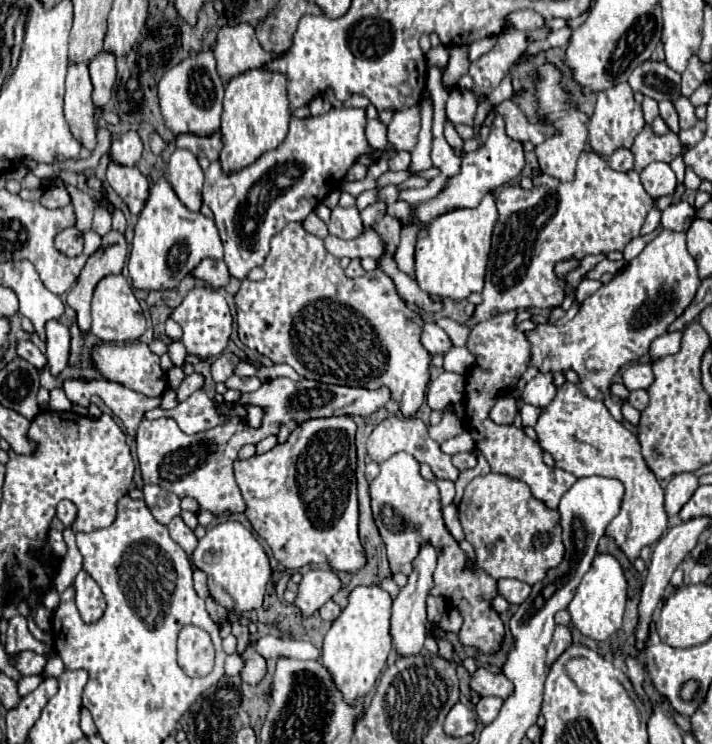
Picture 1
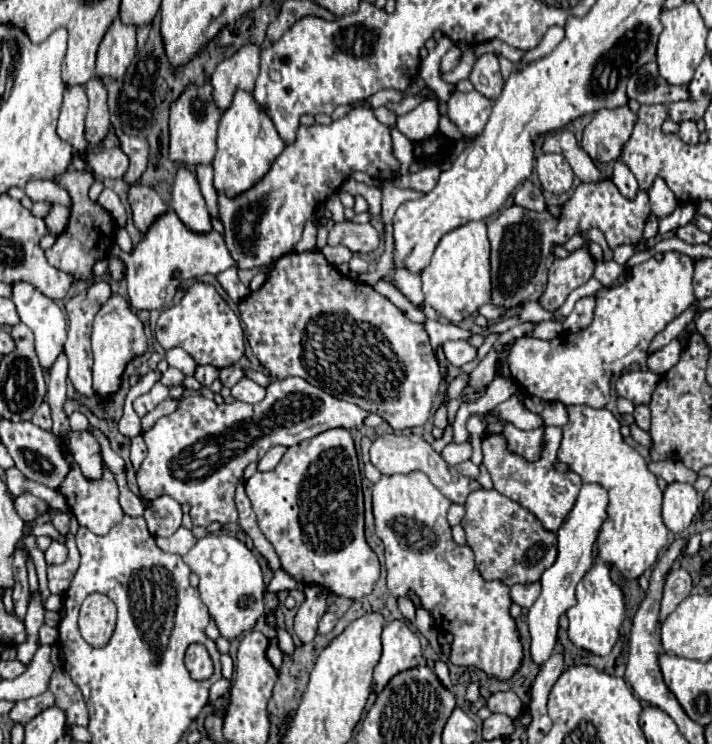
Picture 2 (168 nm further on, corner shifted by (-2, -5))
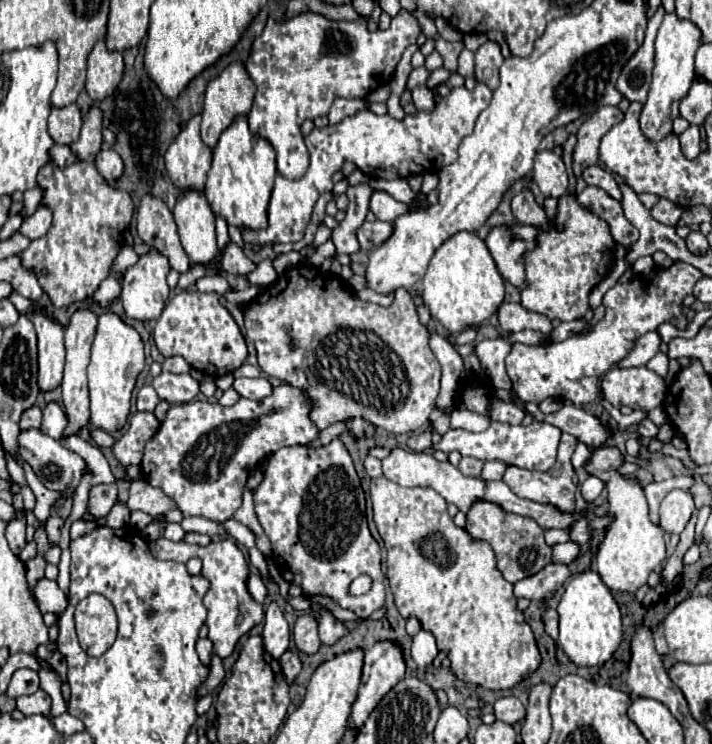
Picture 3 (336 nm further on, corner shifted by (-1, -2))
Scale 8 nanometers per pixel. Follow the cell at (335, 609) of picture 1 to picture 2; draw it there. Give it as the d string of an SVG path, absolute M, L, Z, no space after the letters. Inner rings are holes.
M325 613L325 615L321 617L321 621L319 621L319 633L321 633L321 635L327 635L329 631L333 631L335 623L337 623L337 615L335 615L335 613Z

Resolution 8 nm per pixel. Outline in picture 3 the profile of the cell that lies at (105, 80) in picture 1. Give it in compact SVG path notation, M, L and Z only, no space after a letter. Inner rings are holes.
M94 104L82 122L80 138L70 146L78 154L80 162L70 168L46 164L38 172L38 186L44 188L42 202L52 208L54 220L48 234L40 240L32 240L20 256L22 264L38 274L44 292L58 308L82 302L86 296L96 292L100 282L108 276L116 254L124 246L122 234L134 214L130 194L106 184L94 166L94 158L102 146L102 128L102 110ZM44 268L48 270L46 276L42 276Z

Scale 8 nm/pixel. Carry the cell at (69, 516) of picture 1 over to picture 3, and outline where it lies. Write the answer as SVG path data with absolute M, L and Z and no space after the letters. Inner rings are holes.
M50 516L44 526L46 526L46 534L48 534L50 544L58 544L60 532L62 532L62 526L64 526L64 518L60 518L60 516Z

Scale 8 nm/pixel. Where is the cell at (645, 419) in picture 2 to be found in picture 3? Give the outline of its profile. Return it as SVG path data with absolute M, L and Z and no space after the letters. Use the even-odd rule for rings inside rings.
M644 418L644 420L638 422L638 434L640 434L642 438L652 438L652 436L658 434L658 428L654 426L654 422L652 422L650 418Z

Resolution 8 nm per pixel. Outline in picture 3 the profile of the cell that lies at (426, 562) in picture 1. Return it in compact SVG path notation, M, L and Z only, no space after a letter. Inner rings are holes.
M382 640L374 644L364 656L362 684L358 690L358 700L352 706L350 726L360 728L382 696L394 688L406 674L406 662L402 648L394 640Z

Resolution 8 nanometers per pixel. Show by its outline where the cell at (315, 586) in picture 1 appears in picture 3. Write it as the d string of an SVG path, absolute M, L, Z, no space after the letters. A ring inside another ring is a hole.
M302 614L298 616L294 624L294 640L300 652L304 654L314 654L320 646L318 638L318 620L312 614Z

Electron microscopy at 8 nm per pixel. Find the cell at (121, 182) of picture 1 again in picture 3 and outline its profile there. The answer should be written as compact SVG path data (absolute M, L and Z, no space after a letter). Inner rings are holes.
M144 196L138 204L136 222L138 222L138 236L150 248L162 252L170 260L170 266L180 274L188 272L190 260L180 244L174 216L170 208L164 204L164 200L158 200L156 196Z

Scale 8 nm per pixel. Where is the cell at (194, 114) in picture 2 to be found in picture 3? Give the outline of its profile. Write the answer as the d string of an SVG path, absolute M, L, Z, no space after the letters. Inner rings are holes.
M194 114L164 154L166 170L182 190L202 190L212 162L212 148L200 138L202 116Z

